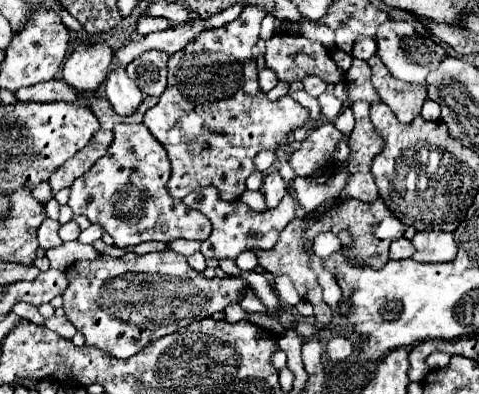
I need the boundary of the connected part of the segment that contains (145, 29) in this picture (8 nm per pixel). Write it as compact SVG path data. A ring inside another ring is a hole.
M141 15L141 17L137 19L137 23L135 23L135 31L137 31L141 37L145 37L145 35L149 35L149 33L153 33L153 31L163 31L163 29L167 29L167 27L171 27L171 25L173 25L173 23L167 21L167 19L163 19L163 17Z

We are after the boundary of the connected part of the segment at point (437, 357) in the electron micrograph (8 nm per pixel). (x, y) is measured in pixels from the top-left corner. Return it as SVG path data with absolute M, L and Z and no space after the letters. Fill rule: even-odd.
M435 351L435 353L431 353L431 355L427 357L427 365L429 365L431 369L441 369L441 367L445 367L445 365L449 363L449 359L451 359L451 357L447 357L445 353Z

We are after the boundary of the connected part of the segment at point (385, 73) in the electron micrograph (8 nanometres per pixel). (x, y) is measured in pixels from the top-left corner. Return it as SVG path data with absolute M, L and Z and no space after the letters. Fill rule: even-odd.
M373 55L369 61L369 67L373 71L371 83L377 89L381 101L391 107L399 123L411 123L419 113L427 99L427 85L425 83L405 83L395 79L389 69L383 65L383 61Z

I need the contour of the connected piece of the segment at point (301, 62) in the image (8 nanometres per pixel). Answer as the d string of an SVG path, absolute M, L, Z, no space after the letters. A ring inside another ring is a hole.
M279 33L267 41L267 53L265 53L265 65L273 69L283 83L293 83L293 81L303 81L307 75L317 75L323 81L337 85L343 81L343 71L335 65L331 59L331 53L321 45L321 43L311 43L309 39L301 35L287 35Z

